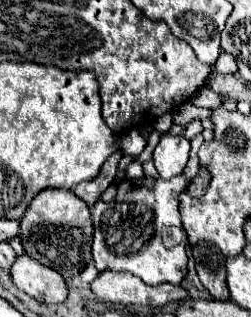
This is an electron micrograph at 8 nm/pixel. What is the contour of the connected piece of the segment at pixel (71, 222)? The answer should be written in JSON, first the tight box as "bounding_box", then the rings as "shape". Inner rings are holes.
{"bounding_box":[20,189,94,279],"shape":[[[68,189],[40,191],[30,203],[26,215],[22,217],[20,231],[26,255],[58,271],[64,279],[80,275],[86,265],[92,263],[94,225],[90,217],[90,207],[86,207],[86,203],[82,203],[82,199],[78,199]]]}

